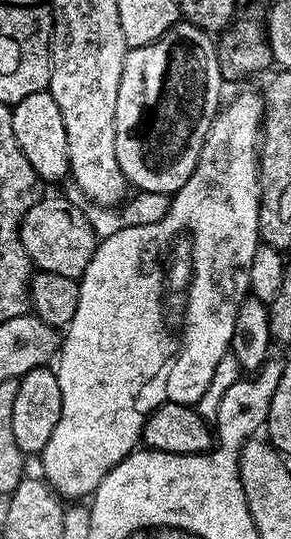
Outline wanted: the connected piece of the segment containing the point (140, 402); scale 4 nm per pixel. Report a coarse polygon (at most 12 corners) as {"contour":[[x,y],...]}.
{"contour":[[264,98],[154,224],[101,239],[41,477],[82,500],[198,404],[260,245]]}

